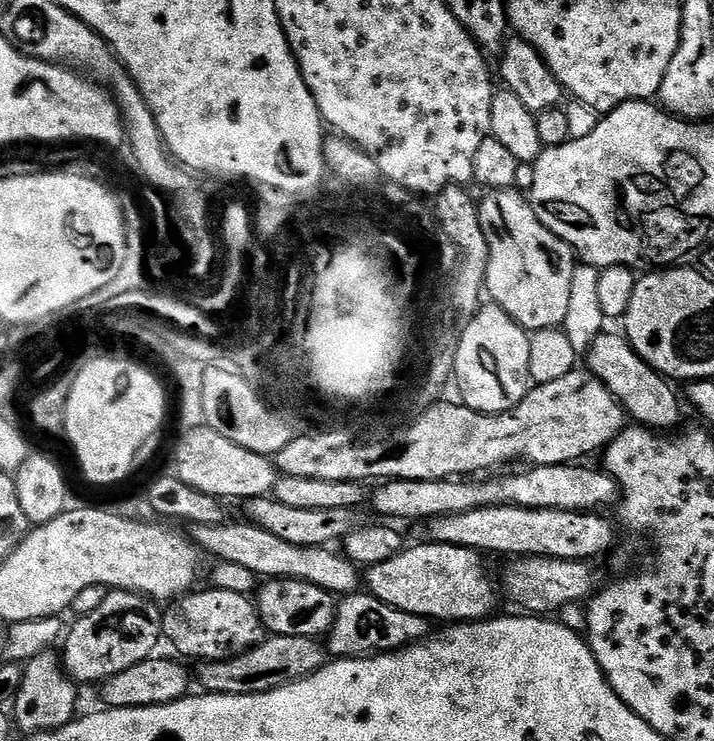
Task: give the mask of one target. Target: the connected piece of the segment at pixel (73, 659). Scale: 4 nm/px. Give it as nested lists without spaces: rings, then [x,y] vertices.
[[[109,591],[102,606],[98,606],[98,610],[90,610],[90,614],[79,617],[75,622],[77,624],[72,629],[70,627],[67,629],[62,640],[62,646],[64,644],[62,663],[77,685],[99,685],[112,675],[121,674],[130,666],[137,666],[138,663],[148,659],[156,652],[155,648],[162,644],[161,605],[147,596],[140,596],[137,592]]]

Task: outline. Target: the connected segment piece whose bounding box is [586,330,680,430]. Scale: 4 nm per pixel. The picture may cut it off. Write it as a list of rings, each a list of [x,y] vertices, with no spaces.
[[[605,331],[586,353],[587,371],[594,373],[620,399],[624,411],[637,425],[653,430],[672,430],[680,420],[680,400],[671,383],[633,350],[623,335]]]

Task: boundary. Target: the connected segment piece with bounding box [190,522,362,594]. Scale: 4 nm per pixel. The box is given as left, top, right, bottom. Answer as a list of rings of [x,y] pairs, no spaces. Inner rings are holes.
[[[225,522],[214,526],[194,524],[190,528],[190,539],[205,557],[213,556],[213,561],[216,562],[235,562],[238,566],[246,566],[246,570],[254,570],[258,578],[305,580],[314,586],[322,586],[333,594],[351,594],[361,587],[361,569],[339,551],[328,546],[294,546],[290,542],[282,542],[282,538],[275,537],[254,523],[243,523]]]

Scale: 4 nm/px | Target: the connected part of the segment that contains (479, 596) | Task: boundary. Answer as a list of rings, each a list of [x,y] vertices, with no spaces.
[[[423,543],[405,547],[394,558],[371,565],[366,572],[367,591],[386,606],[394,606],[394,610],[424,616],[429,622],[489,619],[497,611],[496,588],[488,577],[485,557],[473,548]]]

